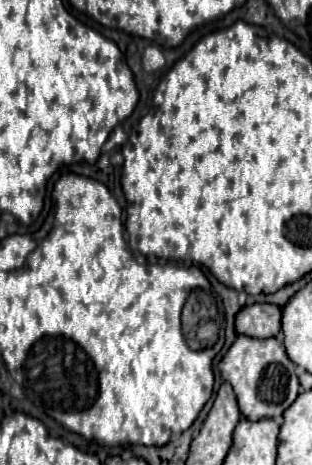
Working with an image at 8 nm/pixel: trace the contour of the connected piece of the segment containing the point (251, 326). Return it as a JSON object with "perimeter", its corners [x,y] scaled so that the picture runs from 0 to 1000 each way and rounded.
{"perimeter":[[[862,652],[792,656],[766,669],[753,708],[766,720],[862,729],[901,712],[901,660]]]}

